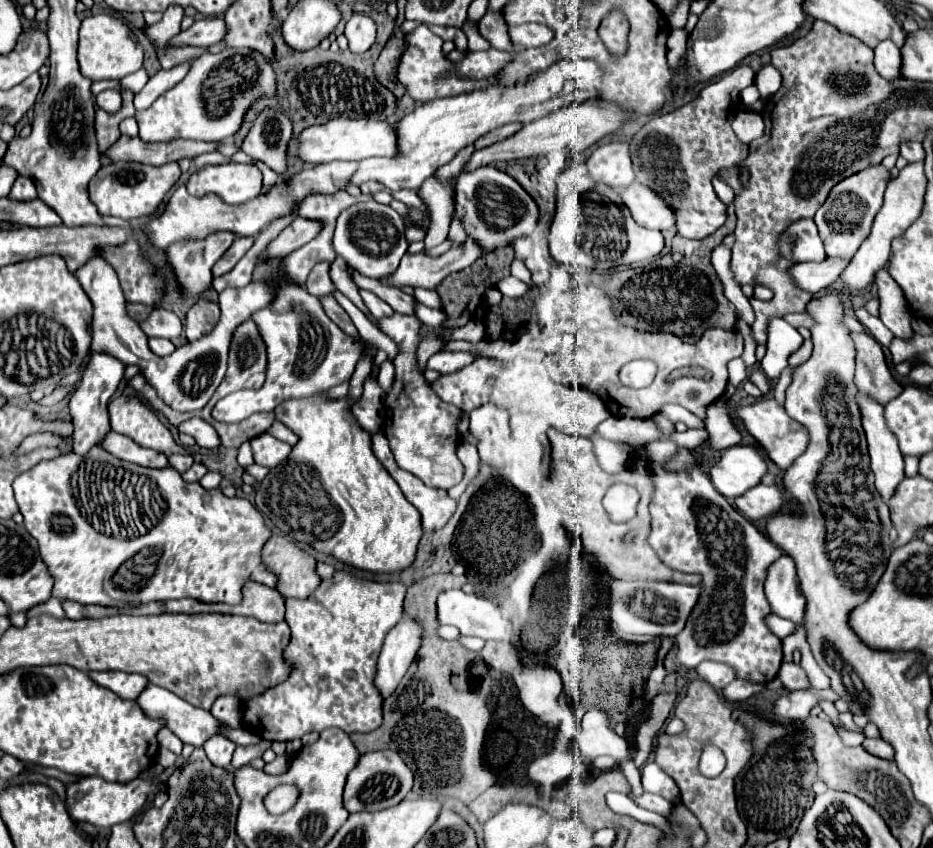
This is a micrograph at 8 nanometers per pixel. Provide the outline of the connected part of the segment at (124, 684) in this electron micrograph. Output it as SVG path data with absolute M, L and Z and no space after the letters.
M97 672L91 674L91 678L101 684L103 688L109 688L123 700L135 700L139 698L141 690L149 686L149 680L139 674L127 674L127 672Z

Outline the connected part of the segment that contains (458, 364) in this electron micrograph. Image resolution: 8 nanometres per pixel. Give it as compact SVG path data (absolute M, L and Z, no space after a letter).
M447 350L447 352L433 354L427 362L427 368L437 370L441 374L451 374L451 372L457 372L457 370L469 366L473 360L475 360L475 356L469 352L449 352Z

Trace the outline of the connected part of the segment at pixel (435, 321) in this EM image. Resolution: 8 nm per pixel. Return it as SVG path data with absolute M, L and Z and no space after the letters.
M417 302L417 308L415 308L415 316L425 322L427 326L431 328L441 328L441 322L445 322L445 314L441 314L441 310L435 310L435 308L429 308L421 302Z

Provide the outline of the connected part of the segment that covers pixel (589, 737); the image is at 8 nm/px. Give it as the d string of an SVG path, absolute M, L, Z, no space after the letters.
M589 710L583 716L575 742L579 744L585 764L591 764L603 754L613 756L631 784L633 795L643 794L640 771L631 758L629 743L609 728L609 716L603 710Z

